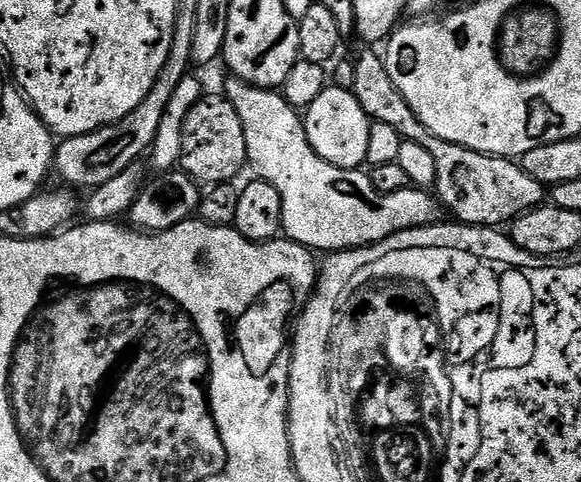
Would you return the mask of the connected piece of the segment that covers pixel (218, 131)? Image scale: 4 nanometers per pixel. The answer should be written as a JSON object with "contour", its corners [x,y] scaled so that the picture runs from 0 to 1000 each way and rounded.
{"contour":[[[349,197],[337,222],[324,230],[324,247],[317,247],[312,357],[322,359],[343,386],[360,388],[401,378],[403,365],[417,349],[422,353],[425,342],[420,263],[413,263],[413,239],[406,239],[406,222],[399,222],[387,197]]]}

